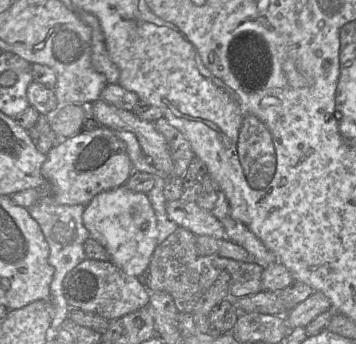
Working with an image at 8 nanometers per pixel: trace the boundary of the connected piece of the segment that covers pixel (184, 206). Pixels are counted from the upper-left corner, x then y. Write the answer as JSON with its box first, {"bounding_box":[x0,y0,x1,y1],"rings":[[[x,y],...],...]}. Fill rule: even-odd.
{"bounding_box":[166,199,228,240],"rings":[[[182,199],[167,201],[166,212],[170,220],[179,227],[188,229],[196,236],[210,236],[228,240],[222,223],[211,211],[199,207],[196,202]]]}

